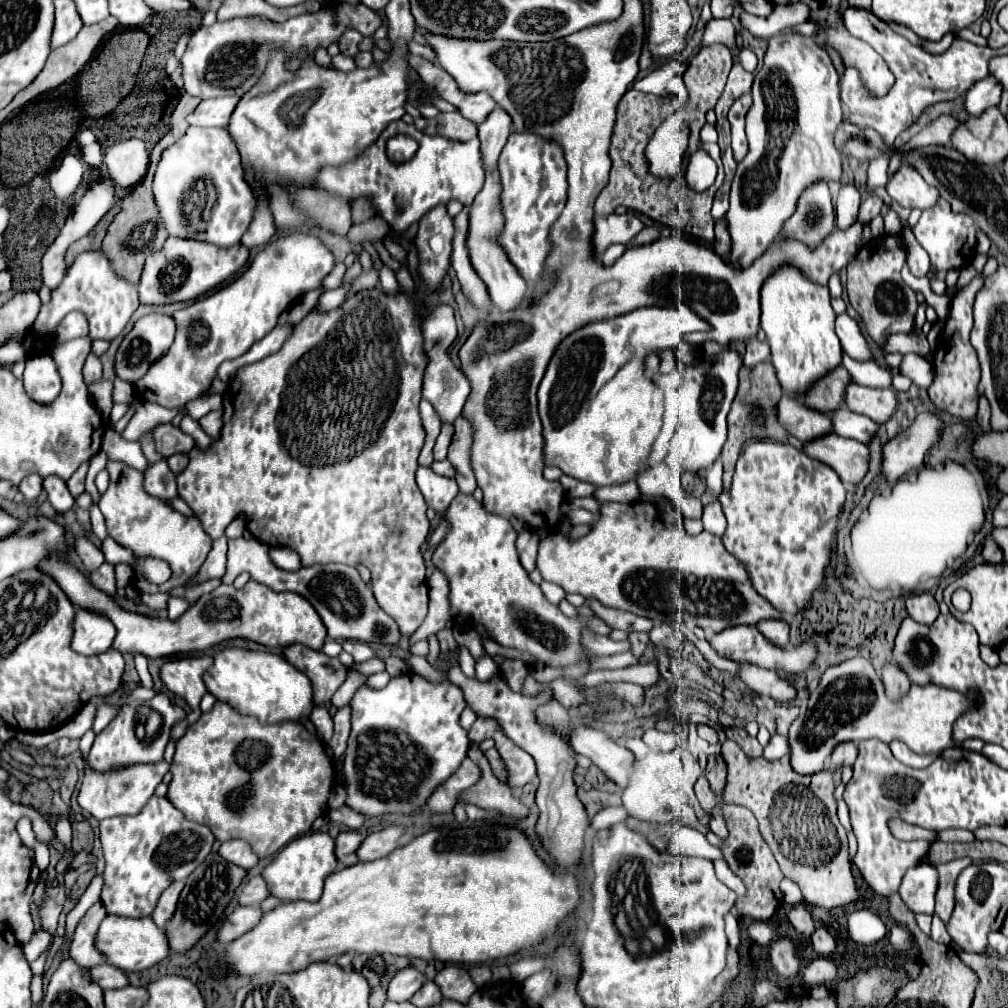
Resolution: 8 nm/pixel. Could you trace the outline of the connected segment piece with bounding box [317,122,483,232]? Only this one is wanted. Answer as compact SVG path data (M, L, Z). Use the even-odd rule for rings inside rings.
M393 122L365 154L357 156L357 160L343 164L341 168L323 168L319 172L317 184L323 190L345 196L349 200L357 196L371 196L379 210L379 216L385 218L395 232L403 232L407 226L417 222L423 214L427 214L437 204L459 200L463 206L469 206L473 202L473 198L483 186L479 138L473 138L469 142L455 142L449 138L437 138L437 136L417 132L413 124L403 122L401 126L401 122ZM397 132L413 134L413 138L419 144L415 158L403 164L393 164L385 156L385 142L391 134Z

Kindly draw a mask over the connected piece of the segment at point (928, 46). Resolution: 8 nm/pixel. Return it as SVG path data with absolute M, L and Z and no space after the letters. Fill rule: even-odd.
M945 34L939 42L923 42L923 50L931 52L931 54L943 54L951 46L953 38L955 38L953 34Z

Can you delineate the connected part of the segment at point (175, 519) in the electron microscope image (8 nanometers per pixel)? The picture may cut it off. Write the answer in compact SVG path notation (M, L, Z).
M107 462L107 470L111 474L107 494L99 500L99 508L105 516L107 534L121 546L129 548L135 556L151 556L165 560L171 564L171 578L163 584L147 582L145 578L135 578L133 588L141 594L169 592L171 588L187 584L193 576L197 576L201 564L211 550L211 538L205 534L203 526L195 518L187 518L167 506L161 498L153 498L143 490L143 474L135 468L129 468L121 462Z

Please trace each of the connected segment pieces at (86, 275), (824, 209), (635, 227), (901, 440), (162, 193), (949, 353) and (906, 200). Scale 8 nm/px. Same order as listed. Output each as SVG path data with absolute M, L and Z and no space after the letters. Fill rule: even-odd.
M101 250L95 252L83 252L75 258L75 262L67 268L63 282L51 290L49 304L43 304L39 310L39 316L35 324L31 326L31 332L37 338L45 338L47 334L53 334L59 322L65 318L65 314L79 310L87 316L89 322L89 334L93 340L113 340L121 334L125 324L129 322L131 314L139 306L137 286L131 286L129 282L115 276L115 270L111 268L109 260L103 256Z
M815 182L799 196L793 216L783 224L781 236L817 248L835 230L835 212L827 182Z
M629 210L621 216L597 216L595 218L595 234L593 234L593 248L595 254L601 256L609 244L623 244L627 246L631 238L635 238L643 230L643 222Z
M919 414L907 430L883 444L881 476L887 482L895 482L909 470L919 468L925 452L931 448L931 444L937 442L941 428L943 422L935 414Z
M191 126L183 138L171 144L159 158L153 196L169 236L201 240L219 248L231 248L241 240L255 210L255 198L243 180L237 146L225 128Z
M975 276L969 286L965 286L961 292L957 292L951 300L949 320L945 322L945 328L941 334L941 350L933 354L933 382L927 388L929 400L943 412L949 412L961 420L973 420L977 414L977 402L979 402L979 360L969 344L969 332L973 328L973 300L975 294L983 288L983 276Z
M901 166L887 182L887 194L903 208L927 210L935 206L939 192L929 186L911 166Z

